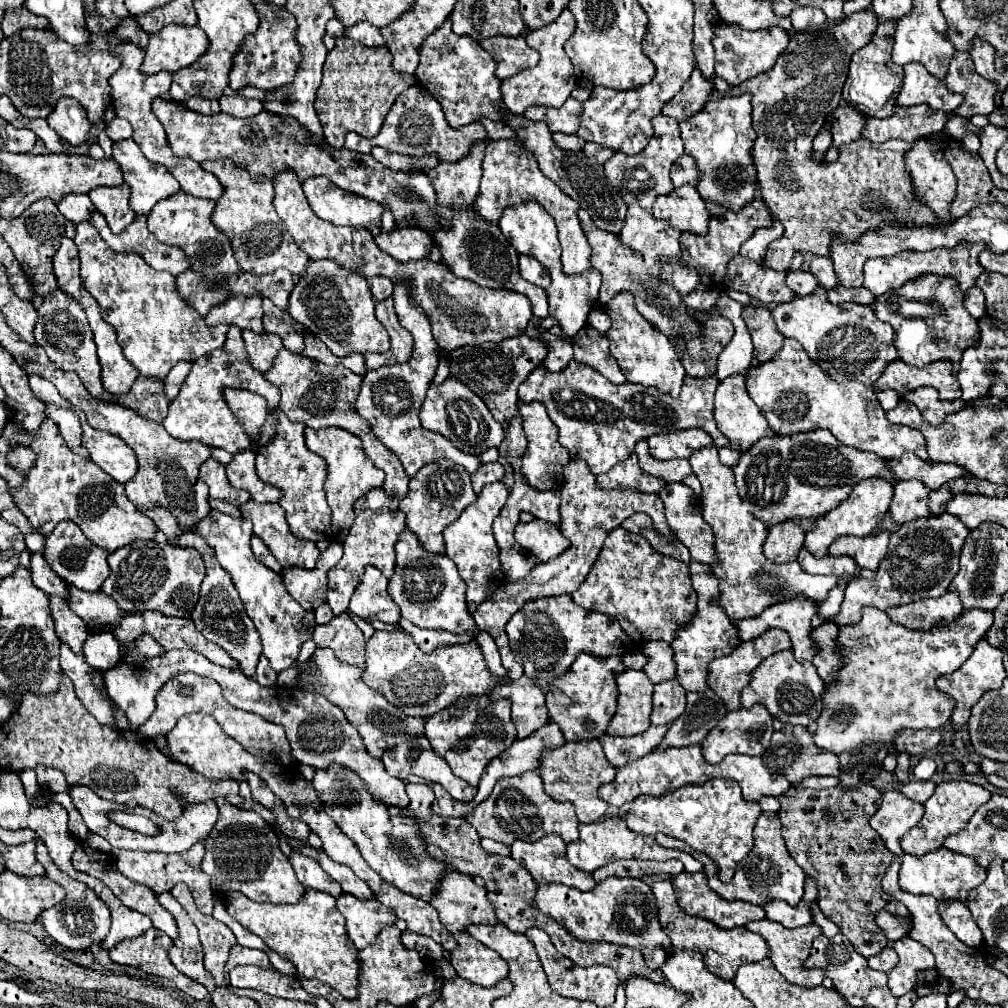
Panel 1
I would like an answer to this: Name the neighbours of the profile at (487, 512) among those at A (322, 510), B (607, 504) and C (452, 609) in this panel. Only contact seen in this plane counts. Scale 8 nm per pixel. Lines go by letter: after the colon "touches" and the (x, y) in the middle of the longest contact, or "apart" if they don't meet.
A: apart
B: touches (489, 594)
C: touches (460, 576)

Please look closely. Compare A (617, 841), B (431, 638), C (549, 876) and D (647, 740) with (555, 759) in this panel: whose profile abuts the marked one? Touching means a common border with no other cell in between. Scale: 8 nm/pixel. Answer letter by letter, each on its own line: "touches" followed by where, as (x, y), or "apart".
A: touches (591, 822)
B: apart
C: apart
D: touches (605, 756)

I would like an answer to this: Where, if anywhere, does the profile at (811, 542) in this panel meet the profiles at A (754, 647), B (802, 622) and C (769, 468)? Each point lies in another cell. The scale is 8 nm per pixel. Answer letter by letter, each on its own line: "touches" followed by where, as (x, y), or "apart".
A: apart
B: apart
C: touches (852, 491)

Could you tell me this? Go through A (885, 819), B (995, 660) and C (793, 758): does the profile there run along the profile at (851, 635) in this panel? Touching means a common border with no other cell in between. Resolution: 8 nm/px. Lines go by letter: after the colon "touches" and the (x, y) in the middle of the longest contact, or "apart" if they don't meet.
A: apart
B: touches (953, 674)
C: touches (819, 746)

